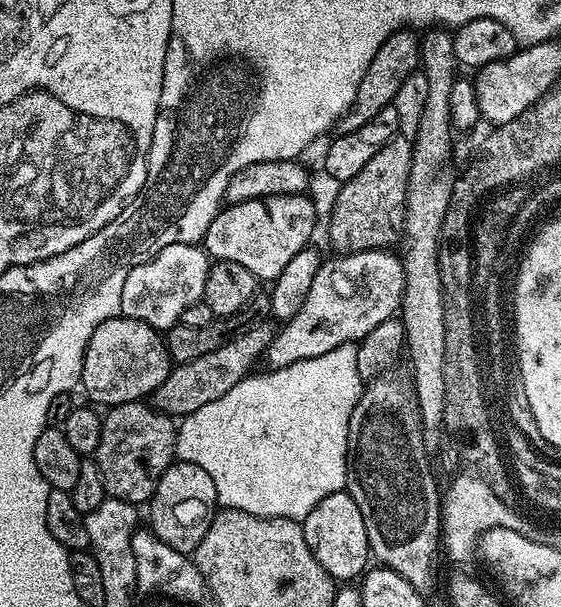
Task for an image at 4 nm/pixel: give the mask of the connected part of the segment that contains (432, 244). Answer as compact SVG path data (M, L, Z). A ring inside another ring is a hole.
M429 28L426 29L424 31L424 33L422 33L420 35L419 38L419 45L421 48L421 56L419 59L419 70L420 73L423 73L427 76L427 105L426 107L423 108L423 121L420 125L419 128L419 132L417 133L417 137L412 139L412 144L413 144L413 163L411 164L411 176L409 177L409 191L407 192L407 204L405 205L405 233L403 235L403 247L405 246L405 254L402 253L400 255L400 260L401 263L403 264L403 268L405 269L405 291L403 292L403 296L401 297L401 309L399 311L399 317L401 322L403 323L403 325L405 325L405 339L404 339L404 349L406 351L410 350L411 348L417 348L418 350L420 350L420 352L427 354L427 352L431 352L433 350L435 350L435 353L439 354L442 353L443 348L444 348L444 308L443 308L443 292L444 292L444 288L441 287L441 278L440 278L440 260L438 258L438 254L437 254L437 249L440 246L440 234L441 234L441 229L443 228L443 220L444 220L444 214L447 212L447 208L448 208L448 202L451 200L451 194L452 194L452 186L453 186L453 181L454 179L452 177L450 177L450 175L447 173L446 167L443 165L443 163L446 163L446 158L449 154L449 150L451 148L451 140L454 136L454 133L452 132L453 130L453 121L451 120L451 87L454 86L455 84L455 80L458 78L459 76L459 63L457 61L457 53L455 52L455 37L452 33L450 33L450 31L448 29L445 28ZM425 178L427 178L427 182L431 182L431 184L425 184L425 186L423 186L423 190L421 190L421 192L423 192L423 194L421 194L421 198L419 198L419 196L417 196L417 190L419 190L419 180L425 180Z

